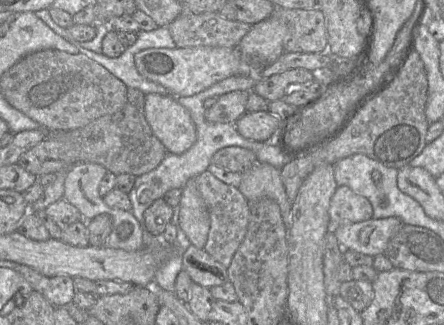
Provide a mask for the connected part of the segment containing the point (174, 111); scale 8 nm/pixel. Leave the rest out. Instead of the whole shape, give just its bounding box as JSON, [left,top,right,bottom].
[145,94,197,154]

